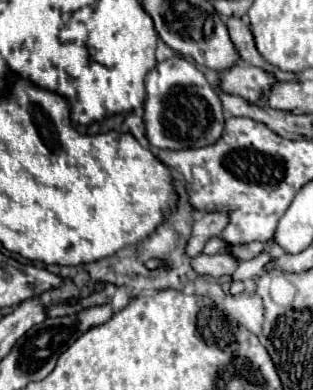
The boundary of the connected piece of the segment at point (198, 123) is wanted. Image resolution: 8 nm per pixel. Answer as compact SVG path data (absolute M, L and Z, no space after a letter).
M175 55L157 63L145 77L145 131L157 149L193 149L215 143L223 133L221 99L195 63Z

